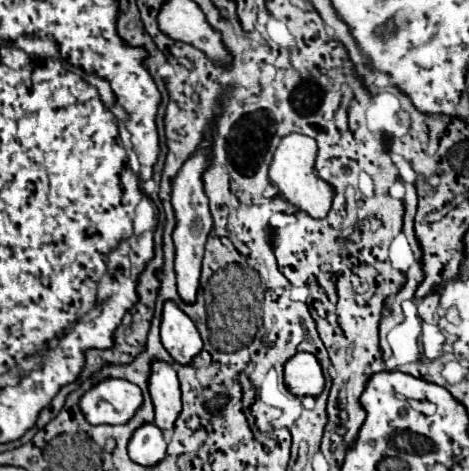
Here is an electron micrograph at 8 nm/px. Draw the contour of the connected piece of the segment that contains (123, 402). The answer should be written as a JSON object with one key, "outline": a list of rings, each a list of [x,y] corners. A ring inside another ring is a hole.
{"outline":[[[107,378],[93,386],[79,402],[91,424],[127,424],[143,404],[143,392],[127,380]]]}

